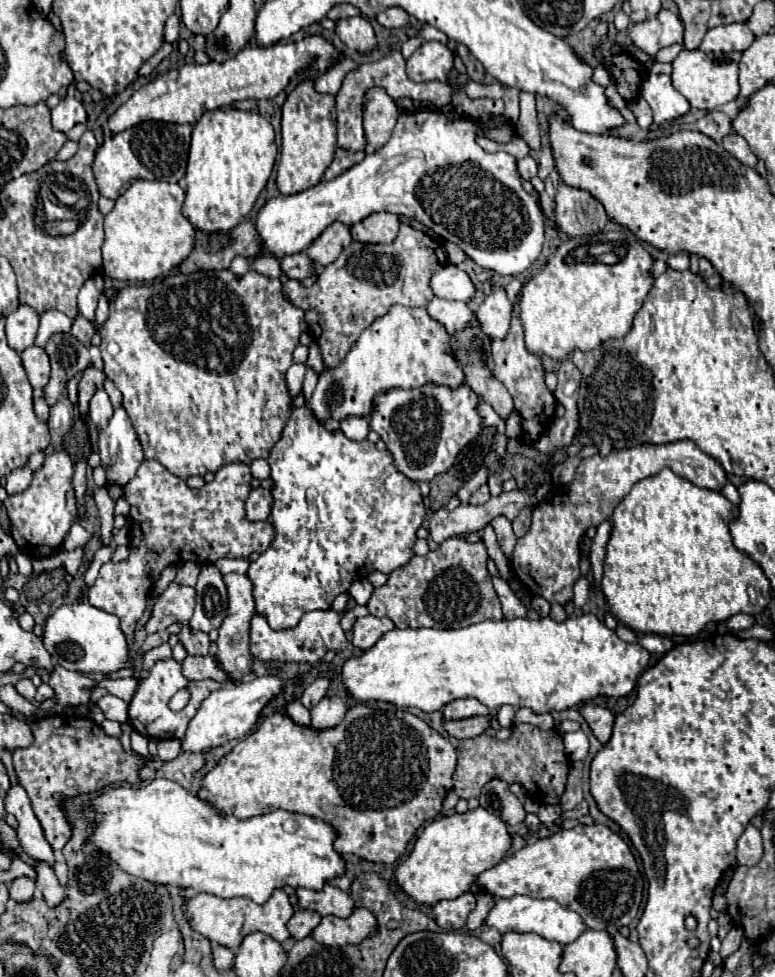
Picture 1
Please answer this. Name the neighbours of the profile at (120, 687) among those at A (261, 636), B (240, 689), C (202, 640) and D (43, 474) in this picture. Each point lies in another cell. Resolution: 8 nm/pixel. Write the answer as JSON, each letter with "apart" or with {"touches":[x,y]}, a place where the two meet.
{"A":"apart","B":"apart","C":"apart","D":"apart"}

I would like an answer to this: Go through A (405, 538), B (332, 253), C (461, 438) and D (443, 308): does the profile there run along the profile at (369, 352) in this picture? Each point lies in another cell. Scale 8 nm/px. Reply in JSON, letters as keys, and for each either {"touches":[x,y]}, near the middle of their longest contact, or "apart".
{"A":{"touches":[312,412]},"B":"apart","C":{"touches":[412,388]},"D":{"touches":[438,321]}}

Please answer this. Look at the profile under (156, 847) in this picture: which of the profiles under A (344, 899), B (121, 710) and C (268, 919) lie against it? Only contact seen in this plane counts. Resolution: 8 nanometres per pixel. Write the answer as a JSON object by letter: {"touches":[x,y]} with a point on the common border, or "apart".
{"A":{"touches":[312,889]},"B":"apart","C":{"touches":[242,896]}}

